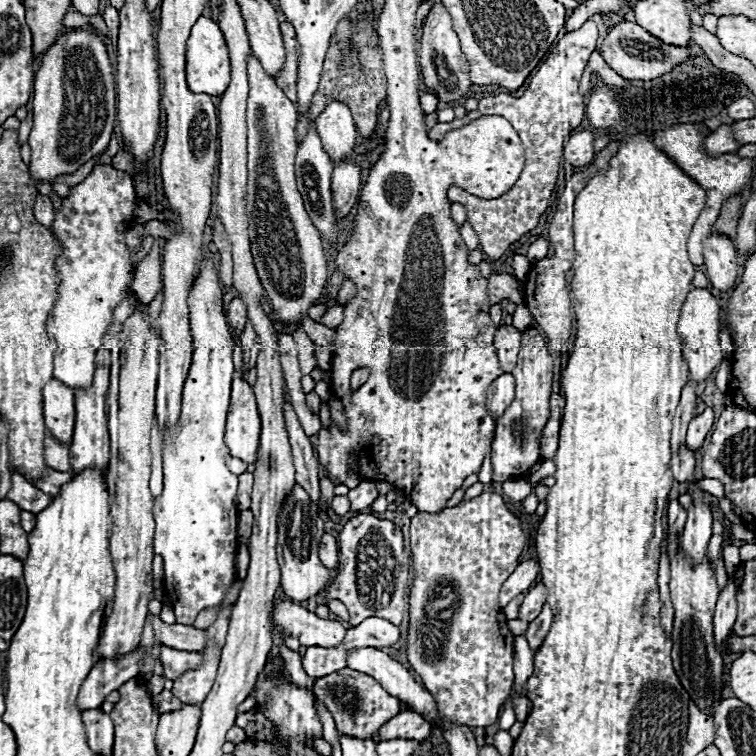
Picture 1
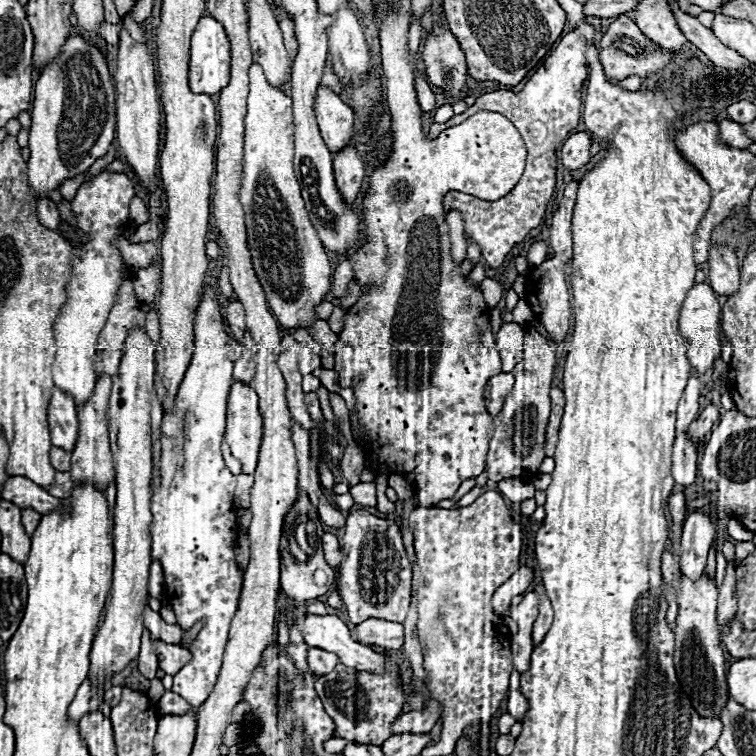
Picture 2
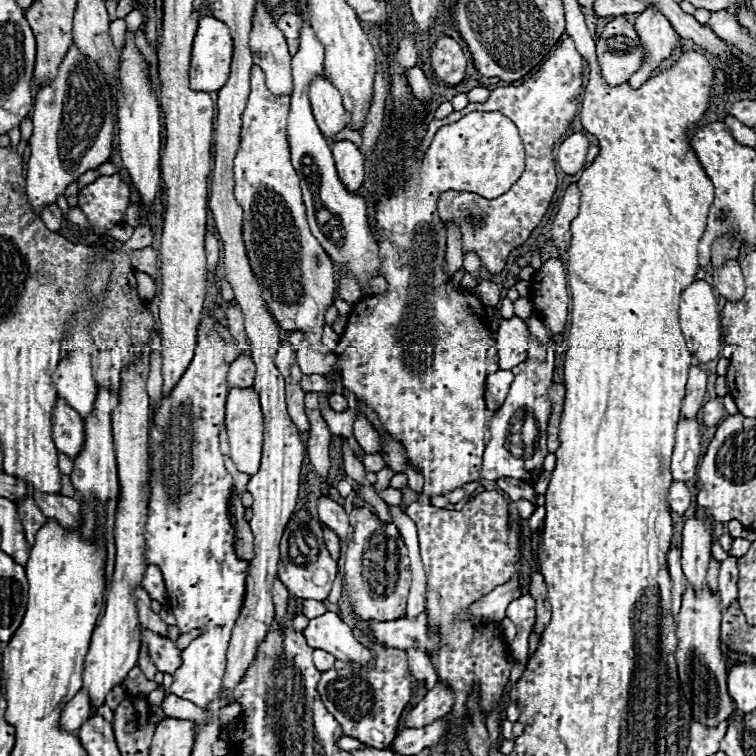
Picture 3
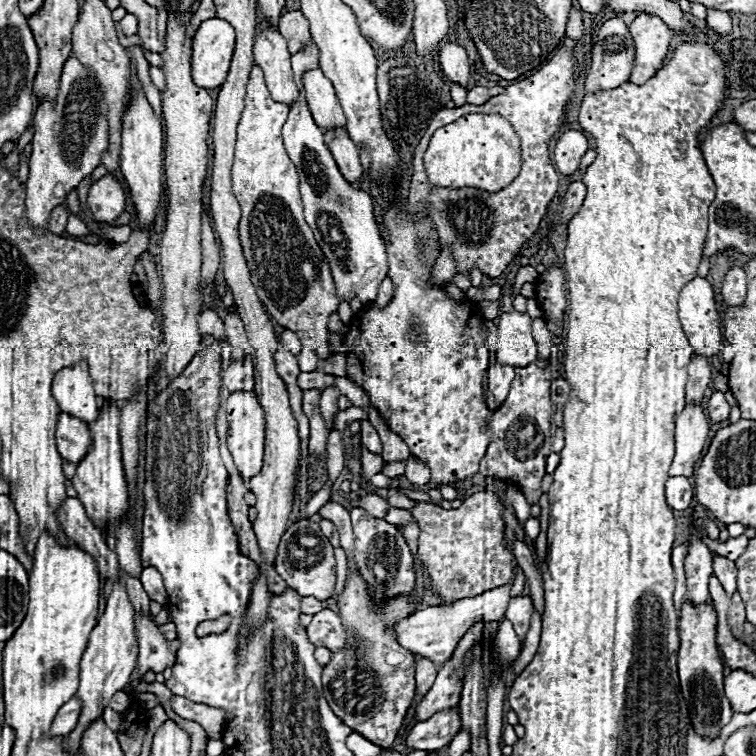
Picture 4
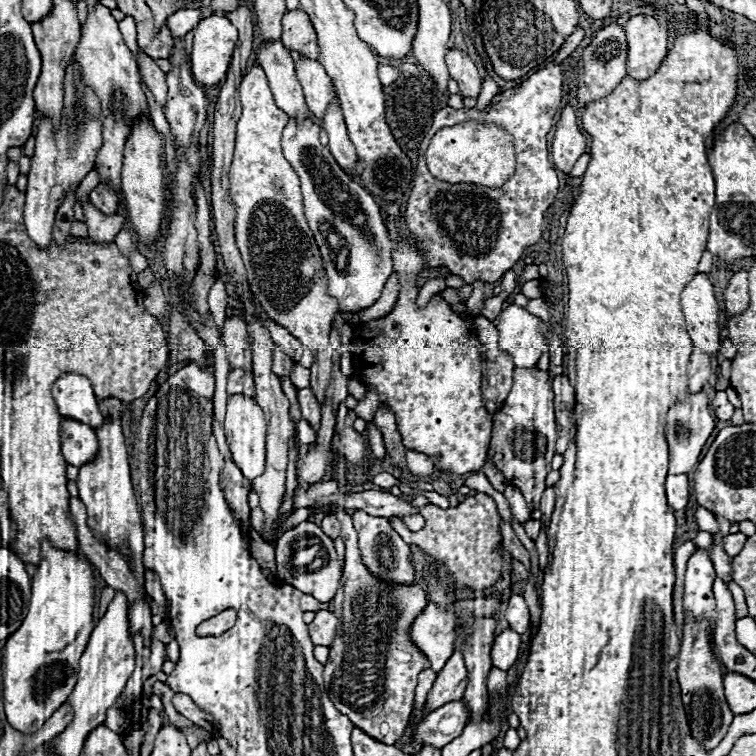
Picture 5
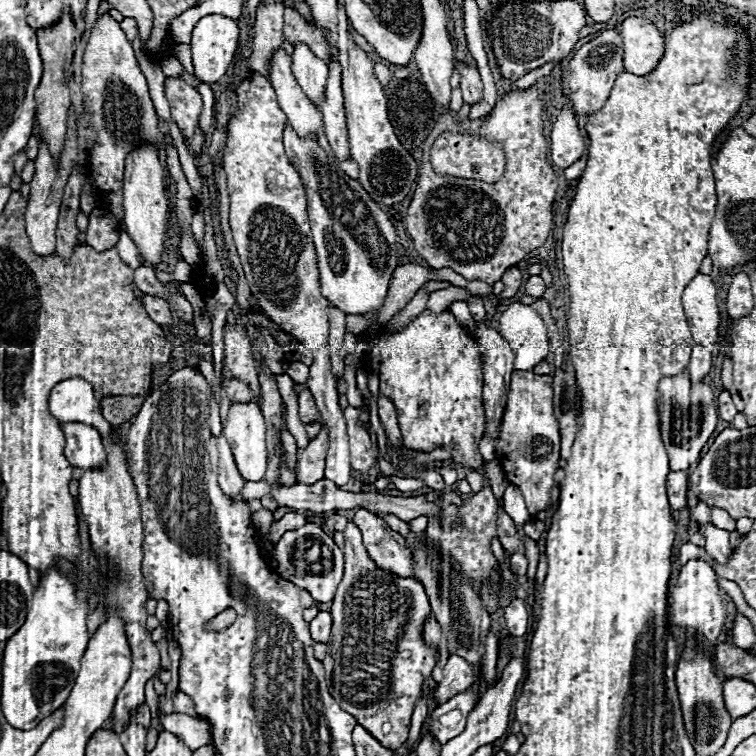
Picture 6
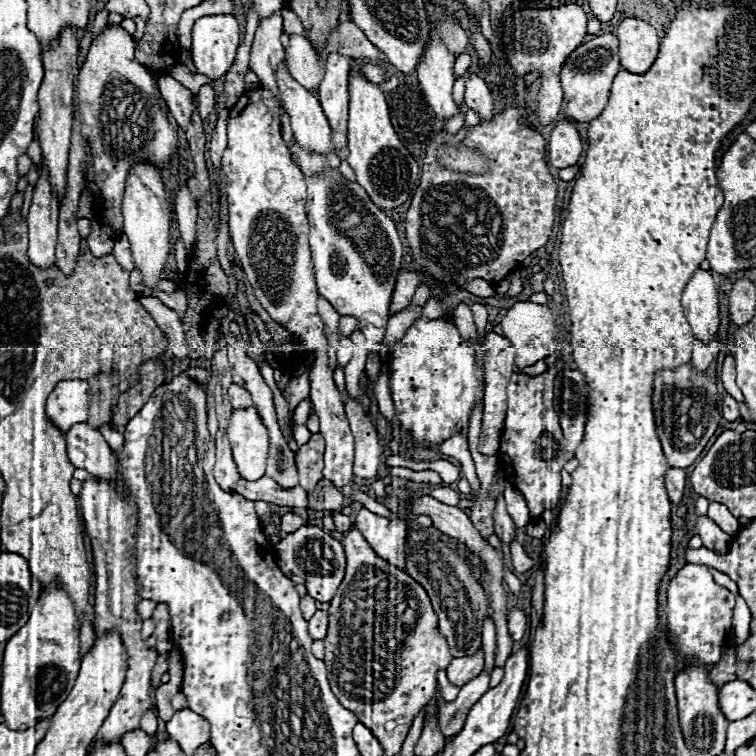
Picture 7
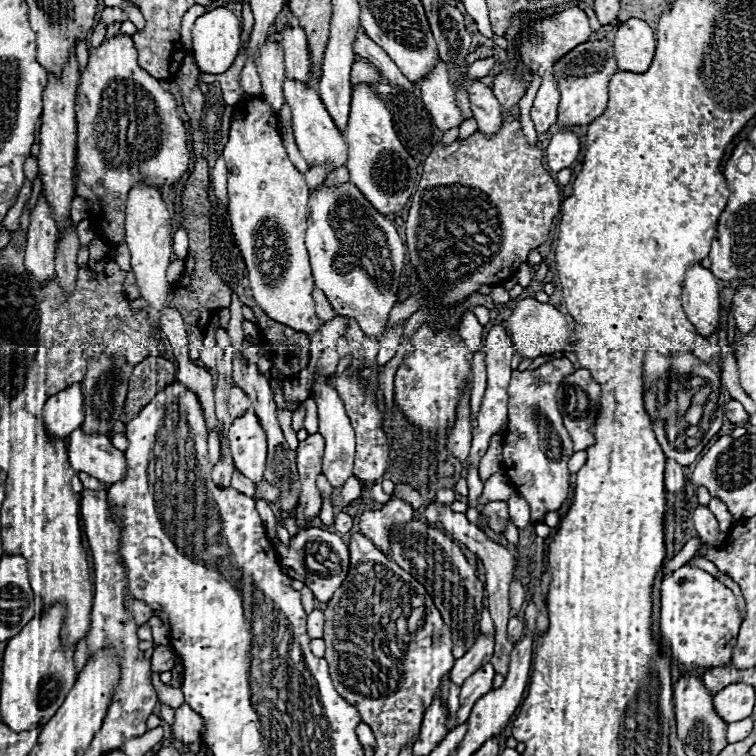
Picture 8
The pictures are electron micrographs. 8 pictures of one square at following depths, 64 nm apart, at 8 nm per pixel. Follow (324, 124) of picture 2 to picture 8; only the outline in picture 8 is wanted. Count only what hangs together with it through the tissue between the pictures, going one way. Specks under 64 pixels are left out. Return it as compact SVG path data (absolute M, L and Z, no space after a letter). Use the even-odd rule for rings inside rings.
M282 26L278 30L282 34L282 40L278 42L284 50L284 66L286 76L298 82L310 80L310 54L308 54L308 42L302 26Z

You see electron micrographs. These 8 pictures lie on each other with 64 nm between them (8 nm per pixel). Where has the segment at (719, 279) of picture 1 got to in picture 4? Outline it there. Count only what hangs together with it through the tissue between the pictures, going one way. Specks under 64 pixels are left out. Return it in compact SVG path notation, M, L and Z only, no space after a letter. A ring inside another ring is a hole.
M732 268L722 284L722 296L728 306L742 306L746 300L746 274L742 268Z

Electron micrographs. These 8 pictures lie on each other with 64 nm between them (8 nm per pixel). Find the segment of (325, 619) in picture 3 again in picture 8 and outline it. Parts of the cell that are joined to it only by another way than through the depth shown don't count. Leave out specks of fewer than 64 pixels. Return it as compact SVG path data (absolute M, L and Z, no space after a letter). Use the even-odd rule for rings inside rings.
M312 610L308 614L308 636L320 638L322 630L324 630L324 614L320 610Z

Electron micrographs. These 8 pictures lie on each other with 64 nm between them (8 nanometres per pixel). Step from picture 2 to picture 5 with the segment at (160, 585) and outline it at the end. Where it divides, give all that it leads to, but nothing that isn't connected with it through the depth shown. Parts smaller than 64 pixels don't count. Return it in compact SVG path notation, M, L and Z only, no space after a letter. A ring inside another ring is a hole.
M146 572L146 592L148 592L148 596L160 606L160 608L166 608L166 598L164 598L164 594L162 594L162 590L160 590L160 582L158 582L158 576L154 574L154 572Z

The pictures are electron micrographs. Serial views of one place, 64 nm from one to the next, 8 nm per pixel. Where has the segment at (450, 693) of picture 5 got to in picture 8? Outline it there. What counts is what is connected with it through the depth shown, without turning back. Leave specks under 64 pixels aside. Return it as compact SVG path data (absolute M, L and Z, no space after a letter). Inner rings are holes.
M480 634L472 644L472 648L454 662L454 668L450 670L450 680L461 687L466 676L470 676L470 672L476 672L482 664L490 662L492 652L494 652L494 638Z

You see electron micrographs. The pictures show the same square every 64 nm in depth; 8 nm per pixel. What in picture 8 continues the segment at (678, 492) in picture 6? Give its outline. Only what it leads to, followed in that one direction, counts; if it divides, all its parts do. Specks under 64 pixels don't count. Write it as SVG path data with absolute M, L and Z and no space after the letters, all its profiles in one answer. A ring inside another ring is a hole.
M666 458L664 482L666 482L666 490L670 494L678 494L682 490L682 486L684 486L684 472L682 472L682 466L676 460Z

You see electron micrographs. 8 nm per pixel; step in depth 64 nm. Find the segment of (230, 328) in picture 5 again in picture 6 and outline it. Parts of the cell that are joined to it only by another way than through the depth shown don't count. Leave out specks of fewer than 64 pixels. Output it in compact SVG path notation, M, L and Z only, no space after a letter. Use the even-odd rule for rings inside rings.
M226 326L224 330L224 346L226 346L226 362L228 368L232 372L232 376L236 376L238 380L246 382L252 392L254 398L252 402L260 406L260 384L258 384L258 370L250 352L250 340L246 334L244 326Z

